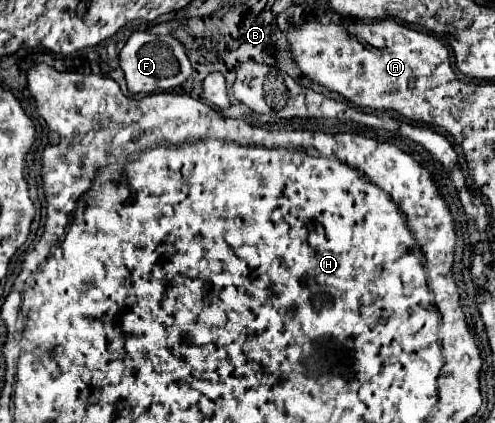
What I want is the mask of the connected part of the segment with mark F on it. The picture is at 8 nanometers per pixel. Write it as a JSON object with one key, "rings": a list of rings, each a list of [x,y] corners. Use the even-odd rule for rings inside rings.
{"rings":[[[134,31],[120,51],[120,67],[126,75],[126,85],[132,95],[148,95],[154,91],[168,91],[182,85],[190,73],[192,65],[186,57],[186,51],[178,39],[172,35],[152,35],[146,31]]]}

